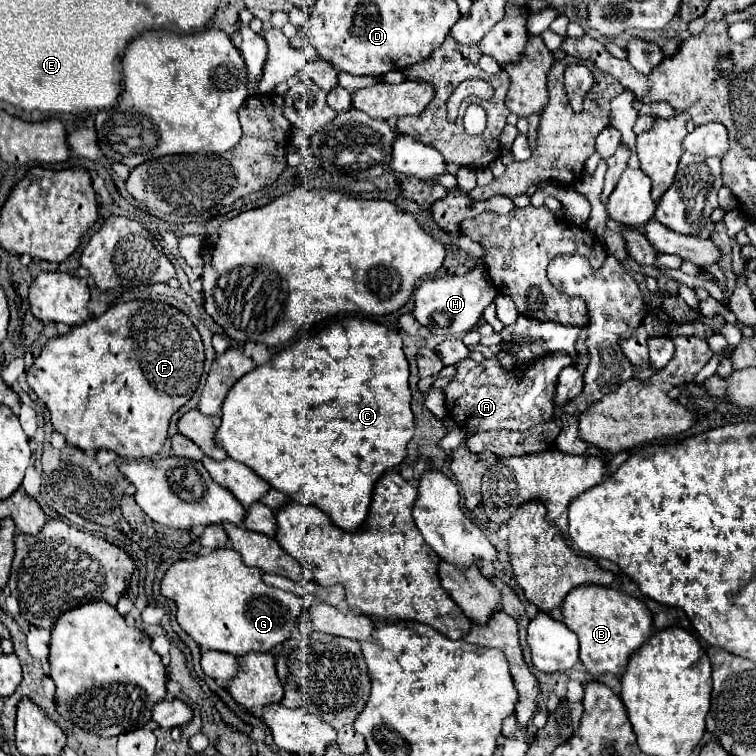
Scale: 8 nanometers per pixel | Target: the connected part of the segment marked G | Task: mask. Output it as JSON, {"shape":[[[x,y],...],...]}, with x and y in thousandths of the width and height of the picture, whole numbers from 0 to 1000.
{"shape":[[[307,724],[283,726],[275,734],[262,734],[251,742],[228,745],[212,771],[212,784],[233,798],[235,827],[265,853],[265,858],[299,861],[312,869],[331,861],[357,861],[360,856],[376,851],[376,845],[394,835],[397,811],[405,808],[399,790],[354,776],[347,769],[347,755],[341,750],[323,747],[320,734]]]}

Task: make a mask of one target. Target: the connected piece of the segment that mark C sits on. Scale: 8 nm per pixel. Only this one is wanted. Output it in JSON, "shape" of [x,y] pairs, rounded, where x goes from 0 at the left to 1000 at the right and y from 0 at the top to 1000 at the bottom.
{"shape":[[[458,419],[437,427],[426,440],[392,451],[365,467],[357,480],[325,493],[296,528],[286,589],[386,663],[418,668],[452,702],[471,702],[487,681],[489,652],[500,631],[537,604],[537,589],[548,573],[542,528],[540,478],[529,443],[489,421]]]}

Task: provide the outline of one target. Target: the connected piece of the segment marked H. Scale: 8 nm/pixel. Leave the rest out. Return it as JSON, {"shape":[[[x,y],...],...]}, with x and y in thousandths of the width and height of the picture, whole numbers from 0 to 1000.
{"shape":[[[640,353],[624,356],[614,366],[595,364],[595,366],[561,369],[548,388],[548,419],[550,425],[556,425],[556,430],[566,433],[571,443],[603,446],[635,430],[638,411],[651,401],[653,393],[656,393],[656,382]]]}

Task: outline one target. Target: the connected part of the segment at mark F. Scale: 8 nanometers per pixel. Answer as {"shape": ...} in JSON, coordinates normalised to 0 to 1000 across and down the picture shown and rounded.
{"shape":[[[161,398],[161,401],[151,401],[138,417],[122,419],[122,422],[116,422],[116,427],[95,433],[90,443],[69,446],[58,456],[53,472],[45,478],[45,485],[40,485],[34,501],[37,501],[40,515],[50,522],[50,528],[66,544],[66,557],[69,557],[71,570],[82,573],[93,589],[98,589],[98,591],[103,591],[108,597],[146,594],[153,602],[159,602],[161,607],[198,607],[206,599],[212,599],[212,594],[214,594],[214,589],[220,583],[225,552],[257,522],[257,517],[262,512],[262,504],[267,499],[267,485],[270,485],[270,456],[267,456],[265,440],[259,438],[259,433],[257,433],[257,427],[251,425],[249,417],[243,417],[243,427],[238,427],[238,425],[233,425],[233,430],[228,427],[225,438],[206,438],[204,435],[204,398]]]}

